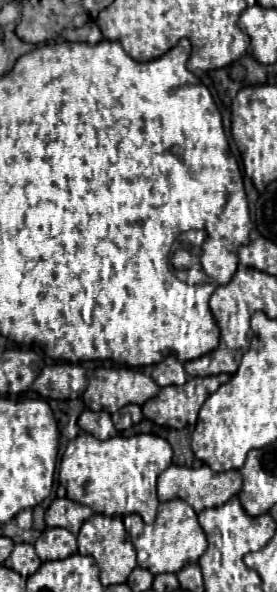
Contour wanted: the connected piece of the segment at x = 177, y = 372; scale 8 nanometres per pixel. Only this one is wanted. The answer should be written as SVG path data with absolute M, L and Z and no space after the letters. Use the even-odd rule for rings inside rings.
M168 356L162 362L154 364L152 370L152 378L156 380L158 386L170 386L170 384L184 384L188 380L184 366L180 360L176 360L176 356Z

